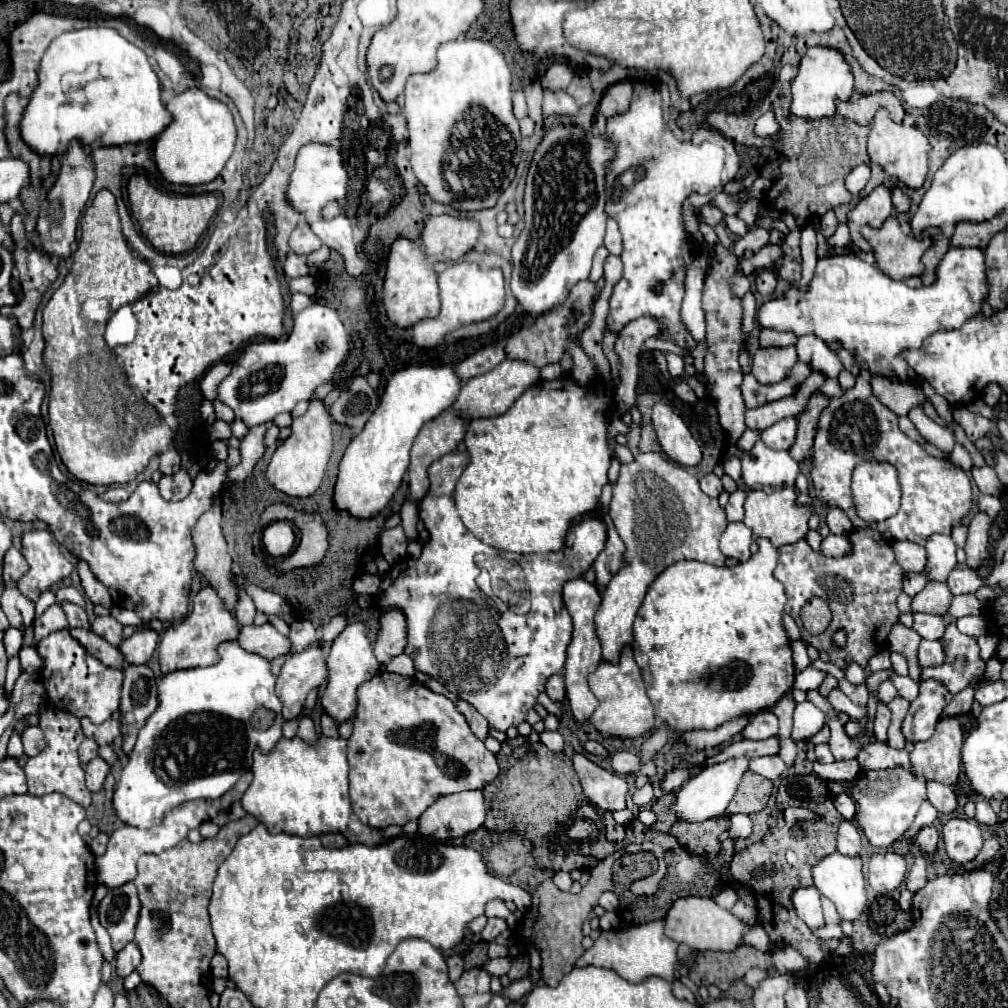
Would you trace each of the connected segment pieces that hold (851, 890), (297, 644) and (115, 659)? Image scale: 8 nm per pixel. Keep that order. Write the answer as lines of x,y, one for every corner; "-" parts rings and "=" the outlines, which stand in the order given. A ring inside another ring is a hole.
838,851
822,857
814,867
812,867
812,877
814,877
814,885
816,889
830,899
840,917
844,921
854,921
862,909
866,907
866,881
864,881
864,861
860,855
856,857
848,857
848,855
840,855
=
294,621
290,625
290,639
292,639
294,651
304,651
308,645
316,643
318,633
310,621
=
72,629
70,633
72,633
74,639
78,639
84,645
84,649
90,655
94,655
96,659
100,659
104,665
108,665
112,669
120,669
120,671
128,665
126,659
124,659
124,653
118,647
110,645
100,635
96,635
94,631
90,631
90,629

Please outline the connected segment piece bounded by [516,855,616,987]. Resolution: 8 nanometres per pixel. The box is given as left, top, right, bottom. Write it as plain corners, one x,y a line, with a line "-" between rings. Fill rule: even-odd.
608,855
606,859
602,859
590,871
590,881
582,887
582,891
578,895
560,891
550,879
546,879
534,891
532,907
524,915
524,921
518,927
516,937
520,939
520,935
522,935
522,941
528,941
528,939
536,941
536,947
540,949
540,955
542,955
542,979
544,979
546,985
554,987
566,973
570,973
574,969
574,963
584,953
582,923
588,919
588,913
596,907
598,897
602,895
602,891
612,889
612,881
606,881
606,869
610,869
614,865
614,861
616,861
616,855
-
536,911
538,911
538,915
536,915
-
536,919
538,919
538,925
536,925

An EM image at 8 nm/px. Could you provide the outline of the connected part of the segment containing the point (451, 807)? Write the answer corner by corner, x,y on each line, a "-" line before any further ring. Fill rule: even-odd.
480,789
442,795
418,819
420,833
448,842
476,831
486,817
486,801

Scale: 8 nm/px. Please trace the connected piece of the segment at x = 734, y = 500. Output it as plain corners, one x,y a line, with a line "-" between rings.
738,489
736,493
730,495
728,507
726,507
726,517
728,521
742,521
744,519
744,501
746,501
748,493
744,489

